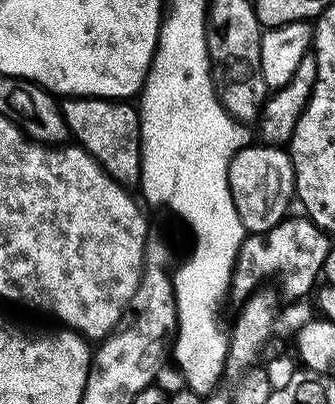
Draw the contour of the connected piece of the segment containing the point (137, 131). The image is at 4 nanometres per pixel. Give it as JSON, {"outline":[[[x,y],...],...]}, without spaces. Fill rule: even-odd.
{"outline":[[[78,96],[60,101],[70,137],[101,163],[112,180],[133,186],[141,178],[141,117],[132,103],[106,100],[100,96]],[[77,139],[77,140],[76,140]]]}

